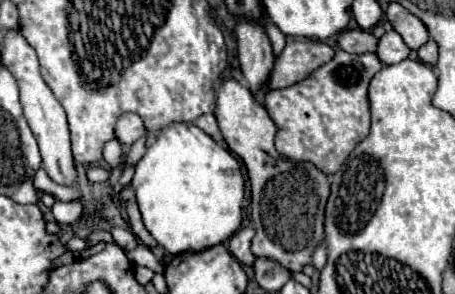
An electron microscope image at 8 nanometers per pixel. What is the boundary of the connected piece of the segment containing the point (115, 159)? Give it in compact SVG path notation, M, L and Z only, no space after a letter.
M115 138L109 140L109 142L105 142L105 146L103 146L103 160L105 160L111 168L115 168L115 166L121 164L121 154L123 154L121 144L119 144Z

